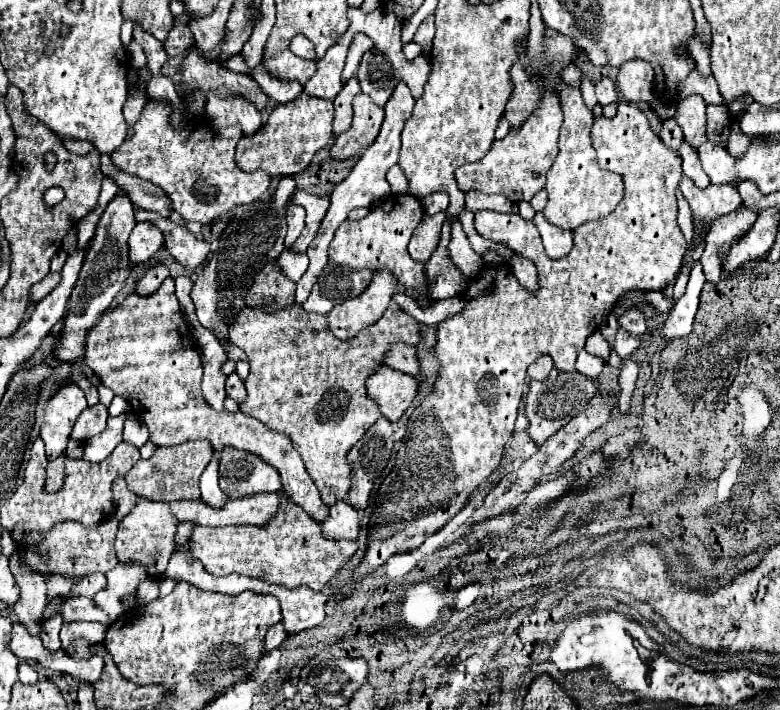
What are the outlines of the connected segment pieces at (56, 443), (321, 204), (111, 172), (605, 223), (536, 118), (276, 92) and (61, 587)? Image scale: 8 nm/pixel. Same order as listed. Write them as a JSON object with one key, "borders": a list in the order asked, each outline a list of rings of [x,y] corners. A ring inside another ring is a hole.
{"borders":[[[[66,383],[60,393],[56,393],[48,405],[44,423],[40,429],[40,437],[46,445],[46,457],[56,459],[68,445],[72,425],[76,423],[76,417],[88,407],[84,391],[76,383]]],[[[296,189],[296,193],[292,193],[292,203],[298,203],[306,209],[306,227],[300,233],[300,237],[294,241],[294,245],[290,247],[290,251],[296,253],[304,253],[306,247],[310,245],[310,241],[314,239],[322,217],[326,215],[328,209],[328,195],[326,197],[316,197],[316,195],[308,195],[300,189]]],[[[102,155],[100,165],[102,165],[102,173],[116,181],[116,185],[130,197],[134,207],[156,211],[164,217],[170,217],[172,201],[168,201],[168,197],[164,197],[164,191],[158,189],[158,185],[152,185],[152,181],[140,181],[140,177],[132,177],[128,173],[120,173],[108,161],[108,155]]],[[[626,101],[618,103],[618,113],[614,117],[596,117],[590,129],[590,137],[592,147],[598,153],[598,165],[616,171],[624,177],[626,195],[606,219],[598,221],[598,225],[596,221],[586,221],[584,225],[572,231],[574,247],[566,257],[558,261],[548,259],[536,225],[519,214],[492,211],[474,214],[474,226],[481,236],[508,245],[514,253],[530,259],[536,265],[538,289],[530,291],[522,287],[516,275],[512,273],[510,265],[486,265],[476,277],[468,279],[466,295],[462,295],[462,311],[450,315],[446,321],[436,325],[436,343],[432,347],[432,353],[440,363],[438,381],[423,400],[426,419],[432,419],[436,423],[436,435],[426,445],[420,445],[418,461],[422,463],[416,463],[416,481],[412,477],[384,477],[380,481],[376,493],[370,497],[370,531],[408,531],[408,543],[412,539],[414,549],[420,547],[428,535],[436,533],[464,507],[466,497],[498,467],[504,445],[508,443],[514,431],[516,413],[524,393],[526,365],[536,361],[540,355],[548,353],[552,355],[558,371],[574,371],[576,355],[584,347],[586,337],[604,323],[606,315],[616,305],[618,293],[622,289],[658,291],[676,279],[686,251],[686,241],[676,223],[678,207],[674,195],[682,179],[680,155],[676,151],[670,151],[660,141],[660,137],[652,133],[646,115],[634,103]],[[484,361],[492,363],[494,369],[488,369]]],[[[522,53],[520,63],[524,71],[530,75],[530,79],[538,83],[538,89],[542,91],[540,97],[542,105],[536,111],[532,111],[532,115],[522,123],[520,129],[510,129],[504,139],[494,141],[492,149],[480,161],[466,163],[460,169],[456,169],[454,175],[462,191],[478,189],[482,193],[502,193],[510,201],[518,203],[518,201],[530,201],[540,189],[544,189],[546,171],[552,167],[558,155],[558,131],[562,125],[560,97],[552,93],[552,85],[548,85],[548,77],[540,75],[542,67],[538,61],[532,61],[528,53]]],[[[258,65],[258,67],[252,69],[252,77],[258,81],[258,85],[262,87],[262,91],[270,99],[274,99],[278,103],[292,101],[294,97],[298,97],[302,93],[302,85],[300,83],[284,83],[284,81],[278,81],[278,79],[270,77],[262,65]]],[[[54,573],[52,577],[46,577],[47,596],[54,598],[68,595],[72,583],[76,583],[76,579],[72,579],[72,577],[60,577],[58,573]]]]}

